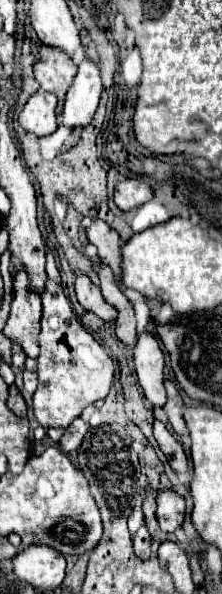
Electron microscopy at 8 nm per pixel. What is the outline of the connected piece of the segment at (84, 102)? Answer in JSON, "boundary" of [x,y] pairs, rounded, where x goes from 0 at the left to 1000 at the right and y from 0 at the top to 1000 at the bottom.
{"boundary":[[[374,98],[356,108],[329,145],[302,155],[284,182],[284,209],[302,212],[392,212],[455,165],[455,128],[446,108],[410,98]]]}

